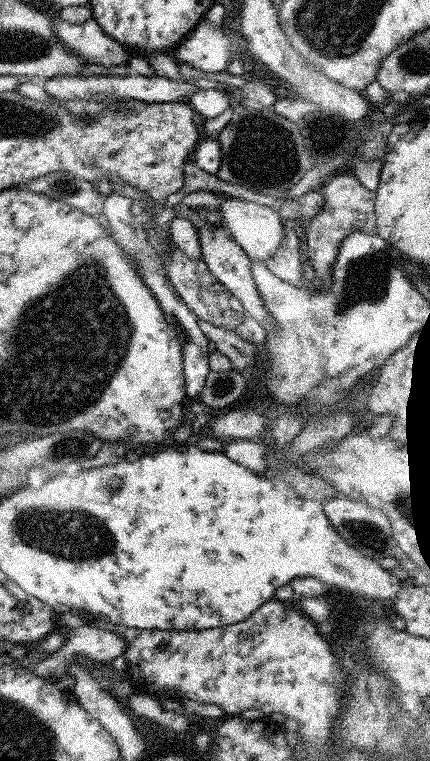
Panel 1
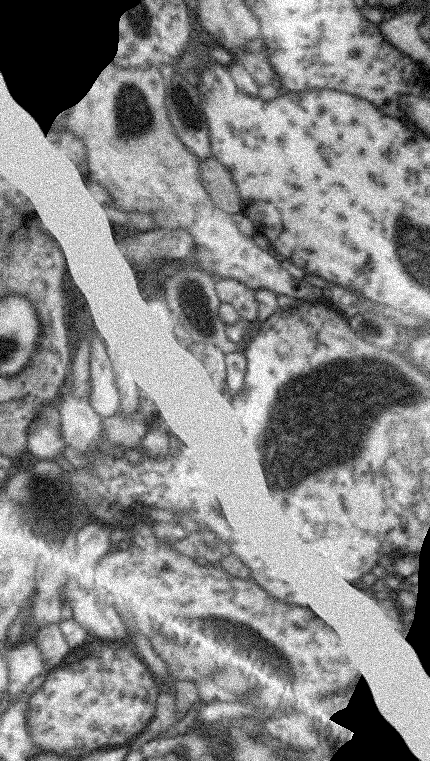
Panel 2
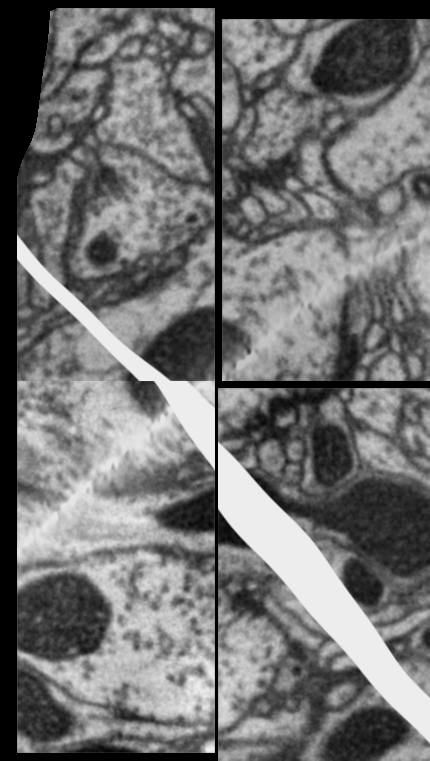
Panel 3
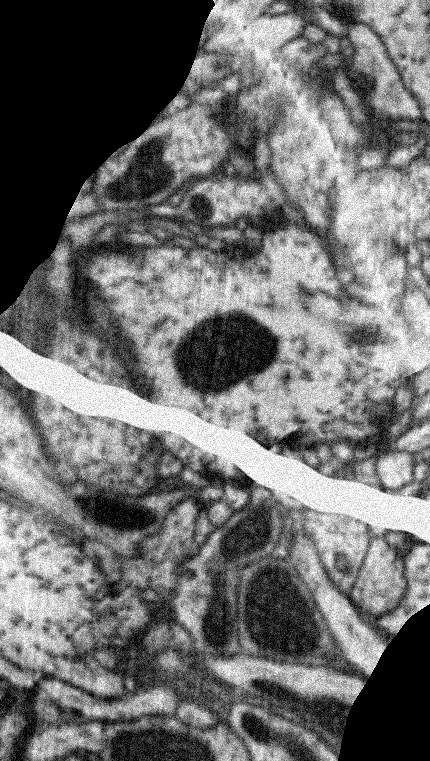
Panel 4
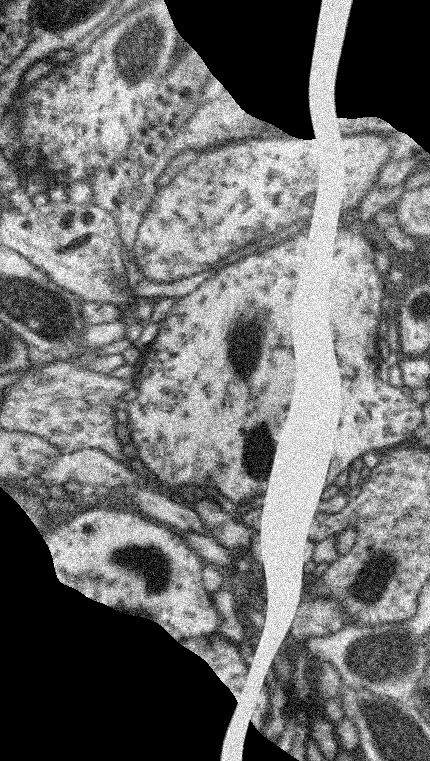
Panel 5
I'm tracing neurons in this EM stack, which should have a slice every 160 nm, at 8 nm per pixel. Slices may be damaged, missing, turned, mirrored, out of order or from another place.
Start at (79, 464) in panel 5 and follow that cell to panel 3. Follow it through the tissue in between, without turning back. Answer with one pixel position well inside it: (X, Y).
(389, 372)

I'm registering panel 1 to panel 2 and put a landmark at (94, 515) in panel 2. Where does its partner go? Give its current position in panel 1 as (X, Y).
(223, 168)

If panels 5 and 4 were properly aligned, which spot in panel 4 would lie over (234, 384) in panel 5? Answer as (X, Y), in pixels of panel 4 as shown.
(279, 354)

